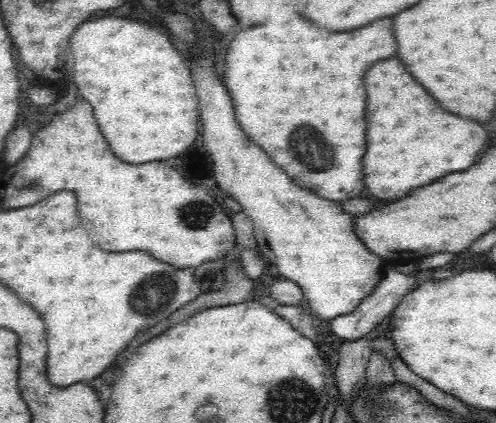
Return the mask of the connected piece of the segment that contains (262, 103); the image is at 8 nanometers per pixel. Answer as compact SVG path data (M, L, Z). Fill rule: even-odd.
M300 18L300 28L300 42L288 38L286 42L276 42L262 32L262 26L240 32L234 38L226 56L224 82L234 96L236 118L242 130L262 150L266 150L266 154L298 186L308 188L308 191L337 203L358 198L364 192L364 182L360 182L360 158L364 158L366 150L366 90L362 84L362 76L376 60L396 54L392 20L382 18L352 32L332 32L328 34L324 48L312 48L314 54L306 52L306 38L310 38L310 22Z

